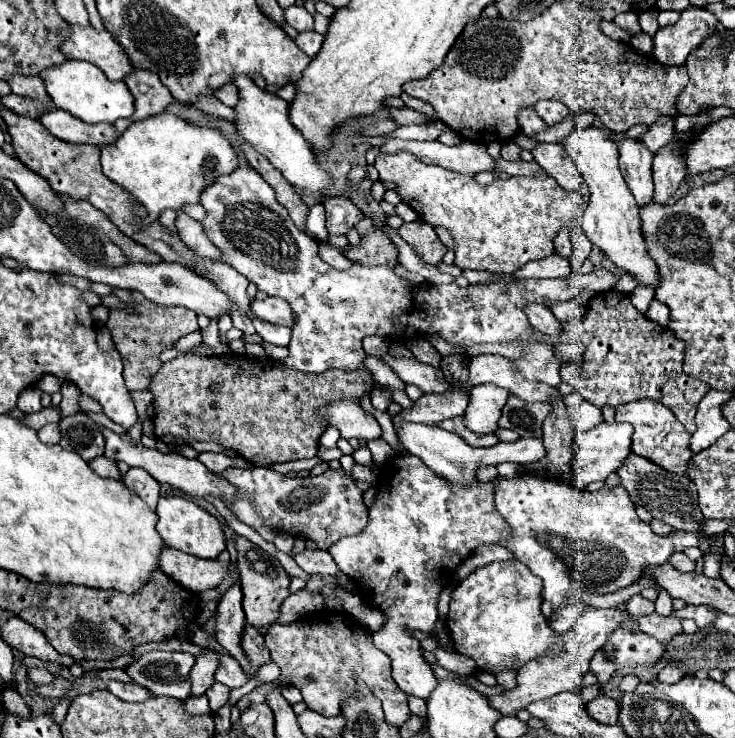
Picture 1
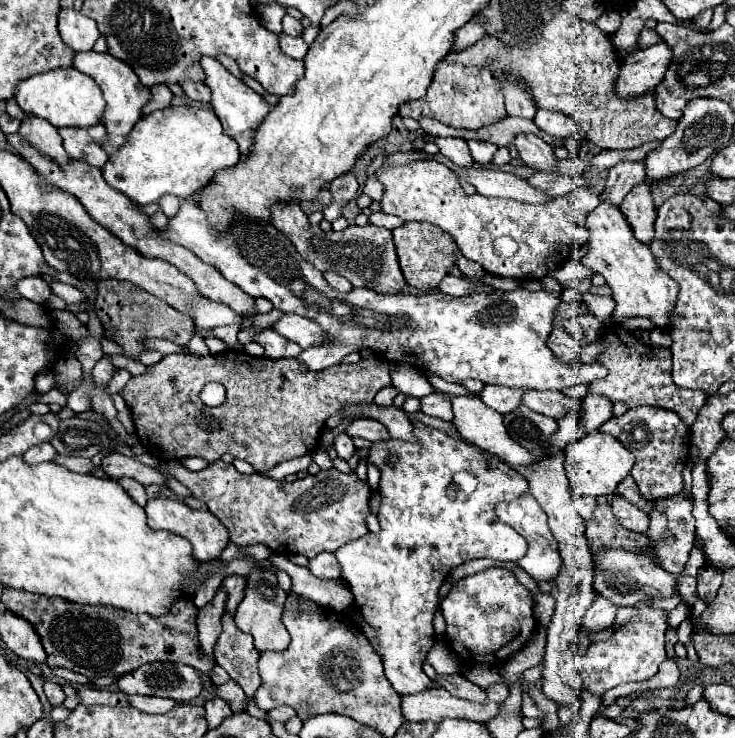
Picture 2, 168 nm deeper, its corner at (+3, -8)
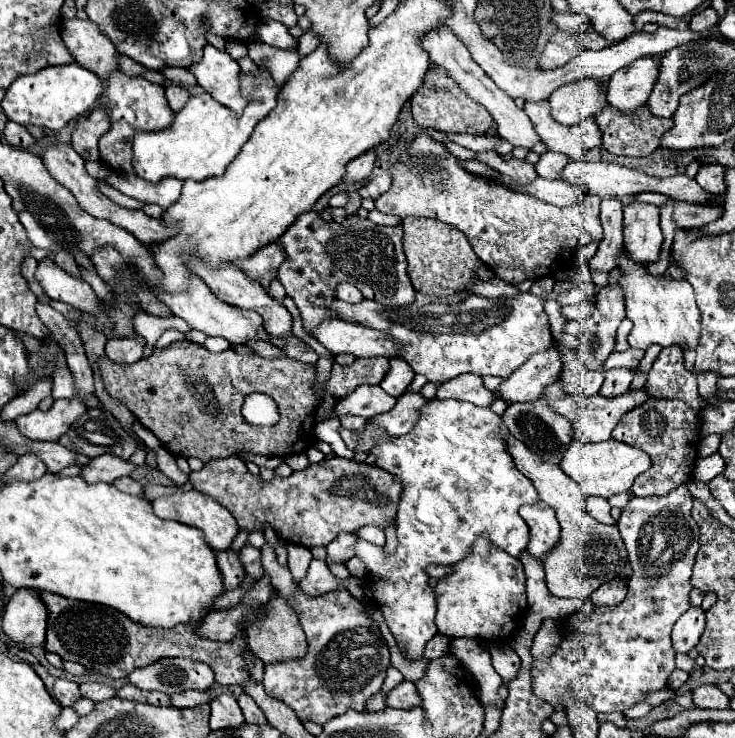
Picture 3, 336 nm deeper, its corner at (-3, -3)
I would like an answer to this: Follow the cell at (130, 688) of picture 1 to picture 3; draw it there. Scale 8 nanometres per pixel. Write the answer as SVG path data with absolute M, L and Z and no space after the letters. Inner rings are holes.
M186 691L172 697L174 707L198 707L202 703L210 703L212 697L208 691Z

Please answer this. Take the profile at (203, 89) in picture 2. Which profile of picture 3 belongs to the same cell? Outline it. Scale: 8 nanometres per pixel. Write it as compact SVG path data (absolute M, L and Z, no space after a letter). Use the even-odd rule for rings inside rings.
M164 67L160 71L164 75L166 81L176 83L176 85L196 85L194 75L188 69L180 69L180 67Z

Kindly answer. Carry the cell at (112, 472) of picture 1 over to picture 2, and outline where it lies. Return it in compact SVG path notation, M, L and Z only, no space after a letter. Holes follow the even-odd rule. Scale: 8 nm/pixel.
M56 456L54 458L54 462L56 464L62 464L62 466L66 466L68 470L72 470L72 472L82 472L82 474L90 474L90 472L94 472L94 464L92 464L92 460L88 460L88 458L70 458L70 456Z

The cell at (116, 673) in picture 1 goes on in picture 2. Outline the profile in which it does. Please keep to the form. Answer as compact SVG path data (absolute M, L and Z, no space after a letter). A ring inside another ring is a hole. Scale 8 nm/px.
M53 668L52 671L55 675L65 679L70 684L90 684L90 680L86 676L72 670L65 668Z

